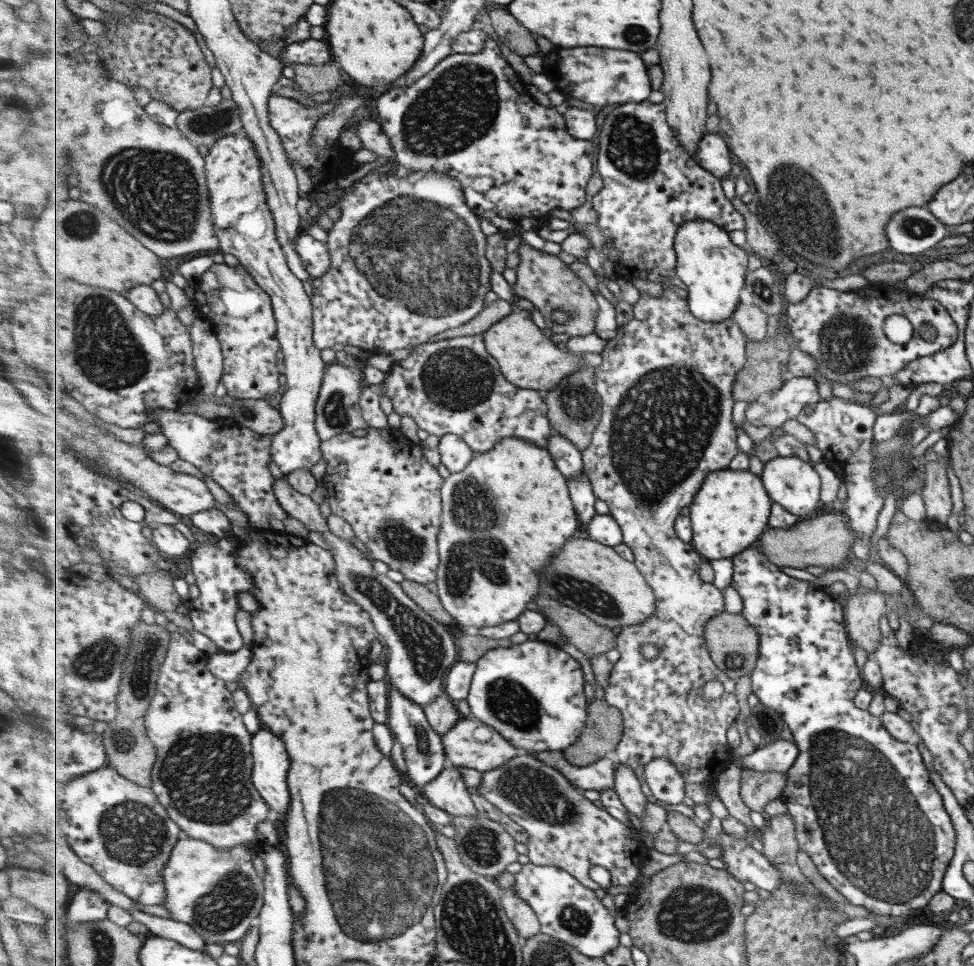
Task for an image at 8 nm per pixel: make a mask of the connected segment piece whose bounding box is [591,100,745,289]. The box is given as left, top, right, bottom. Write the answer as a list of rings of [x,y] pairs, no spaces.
[[[649,100],[641,103],[619,105],[606,116],[600,131],[598,143],[597,172],[604,182],[603,188],[592,197],[593,208],[599,212],[599,230],[603,235],[605,257],[610,256],[608,246],[617,250],[614,262],[616,275],[626,280],[641,278],[643,280],[663,283],[664,276],[670,284],[687,289],[677,276],[678,258],[675,240],[679,228],[691,220],[711,220],[731,232],[743,230],[745,218],[741,212],[733,208],[733,204],[723,192],[721,180],[712,172],[701,167],[699,162],[683,148],[677,140],[677,132],[668,124],[665,104],[653,104]]]

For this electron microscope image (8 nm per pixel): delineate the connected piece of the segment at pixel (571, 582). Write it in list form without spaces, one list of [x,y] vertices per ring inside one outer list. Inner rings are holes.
[[[586,535],[569,540],[565,552],[561,552],[561,556],[557,558],[557,564],[553,564],[553,568],[547,568],[545,574],[539,574],[539,580],[541,580],[541,593],[549,595],[567,607],[576,608],[597,621],[597,624],[609,628],[615,626],[627,628],[642,624],[657,610],[656,593],[645,579],[645,575],[640,572],[640,568],[634,562],[621,558],[612,547],[589,539]]]

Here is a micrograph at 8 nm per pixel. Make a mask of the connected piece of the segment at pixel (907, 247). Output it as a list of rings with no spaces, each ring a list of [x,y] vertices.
[[[905,208],[887,224],[887,244],[897,253],[919,254],[949,236],[947,228],[923,208]]]

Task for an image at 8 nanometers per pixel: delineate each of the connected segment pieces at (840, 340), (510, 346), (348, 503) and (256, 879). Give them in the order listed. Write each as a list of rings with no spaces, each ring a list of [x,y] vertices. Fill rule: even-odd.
[[[890,282],[868,283],[863,288],[845,292],[823,286],[813,287],[805,300],[787,305],[783,321],[790,329],[792,343],[803,352],[807,352],[809,356],[813,356],[817,374],[825,378],[831,387],[833,384],[851,386],[853,382],[867,376],[878,381],[879,376],[889,376],[908,362],[941,351],[957,339],[955,324],[948,316],[948,312],[936,300],[925,299],[919,297],[918,293],[897,289]],[[892,315],[903,316],[913,328],[911,337],[903,344],[889,341],[883,333],[884,321]]]
[[[531,311],[512,312],[504,320],[493,324],[484,336],[488,351],[496,357],[504,375],[511,383],[521,388],[542,392],[553,390],[557,384],[563,383],[563,380],[567,380],[577,370],[581,370],[583,364],[595,367],[603,364],[602,353],[574,353],[561,349],[558,343],[543,333],[543,330],[539,330],[539,326],[531,318]]]
[[[367,427],[366,430],[368,432],[363,437],[343,433],[322,441],[327,474],[321,481],[328,492],[327,501],[331,512],[337,513],[352,525],[357,538],[371,551],[373,560],[382,561],[393,571],[399,571],[404,578],[414,580],[418,584],[436,583],[440,567],[438,537],[444,511],[442,486],[446,478],[439,474],[435,465],[427,462],[427,457],[415,452],[419,450],[419,443],[415,444],[409,438],[405,456],[405,436],[399,428]]]
[[[184,836],[169,859],[169,864],[164,870],[165,888],[167,899],[164,907],[169,912],[171,919],[177,922],[191,924],[197,934],[201,934],[209,943],[234,943],[247,936],[248,931],[257,924],[259,915],[264,907],[266,888],[264,878],[260,878],[253,866],[253,856],[257,852],[249,852],[249,846],[239,844],[236,848],[219,850],[207,840],[195,840]]]

